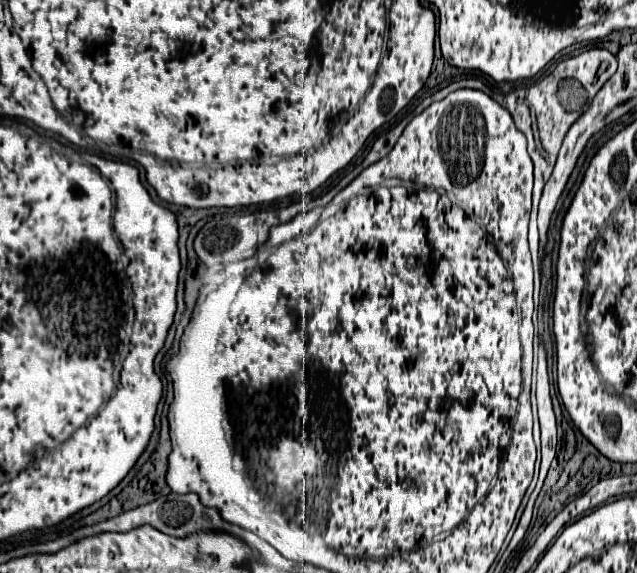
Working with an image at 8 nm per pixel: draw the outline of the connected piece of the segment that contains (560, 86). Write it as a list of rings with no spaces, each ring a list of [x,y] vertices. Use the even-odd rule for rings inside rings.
[[[595,47],[589,51],[584,51],[580,55],[573,56],[572,58],[562,59],[561,63],[555,67],[555,73],[546,75],[540,82],[537,81],[531,87],[527,89],[519,89],[515,95],[509,95],[505,107],[511,107],[511,111],[515,111],[515,115],[523,115],[523,111],[527,113],[529,107],[535,109],[535,119],[537,119],[537,129],[539,129],[539,139],[541,139],[541,147],[537,148],[535,139],[531,134],[531,149],[529,149],[529,155],[533,159],[534,165],[534,186],[532,193],[532,209],[530,213],[529,226],[531,226],[531,258],[534,269],[534,294],[533,301],[535,305],[535,311],[533,314],[533,324],[535,327],[535,337],[533,342],[534,358],[533,358],[533,376],[532,376],[532,388],[531,388],[531,405],[533,414],[533,438],[537,447],[537,460],[535,463],[534,475],[530,486],[528,487],[521,505],[517,510],[513,525],[507,534],[501,552],[503,552],[508,546],[517,526],[526,504],[529,500],[531,493],[533,492],[536,483],[538,481],[539,469],[541,463],[541,446],[540,446],[540,424],[537,413],[537,402],[536,402],[536,370],[537,370],[537,353],[538,353],[538,309],[540,305],[540,270],[539,270],[539,231],[537,226],[537,215],[538,205],[543,191],[543,185],[545,181],[549,179],[551,171],[553,171],[553,165],[555,165],[555,159],[557,159],[557,153],[559,153],[559,147],[563,143],[563,137],[567,133],[567,129],[571,127],[571,123],[575,123],[575,119],[585,111],[587,103],[590,103],[593,97],[598,93],[599,89],[603,87],[603,83],[615,73],[617,70],[617,59],[614,54],[602,47]],[[525,105],[525,107],[523,107]],[[565,107],[565,109],[563,109]],[[579,109],[579,113],[577,113]]]

